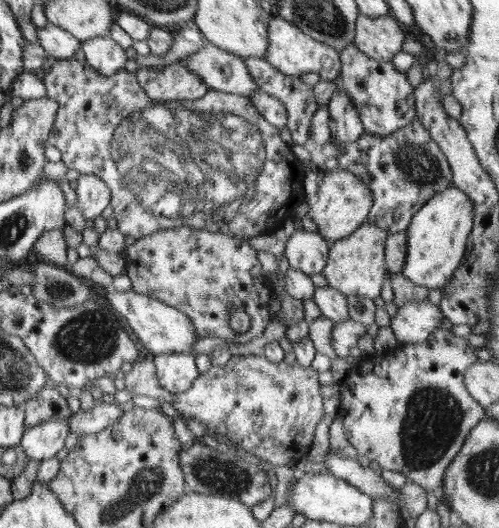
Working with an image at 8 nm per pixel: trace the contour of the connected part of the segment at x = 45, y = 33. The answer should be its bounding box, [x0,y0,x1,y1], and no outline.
[37,22,81,61]

